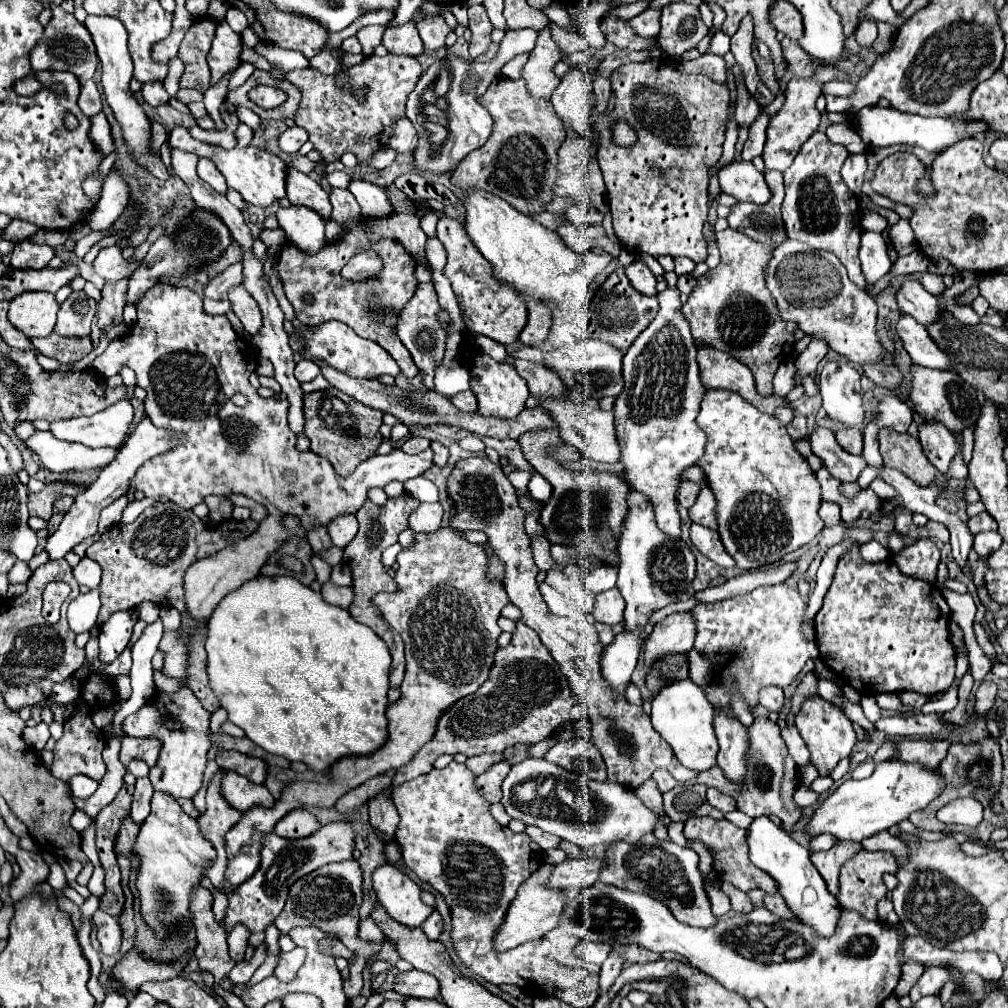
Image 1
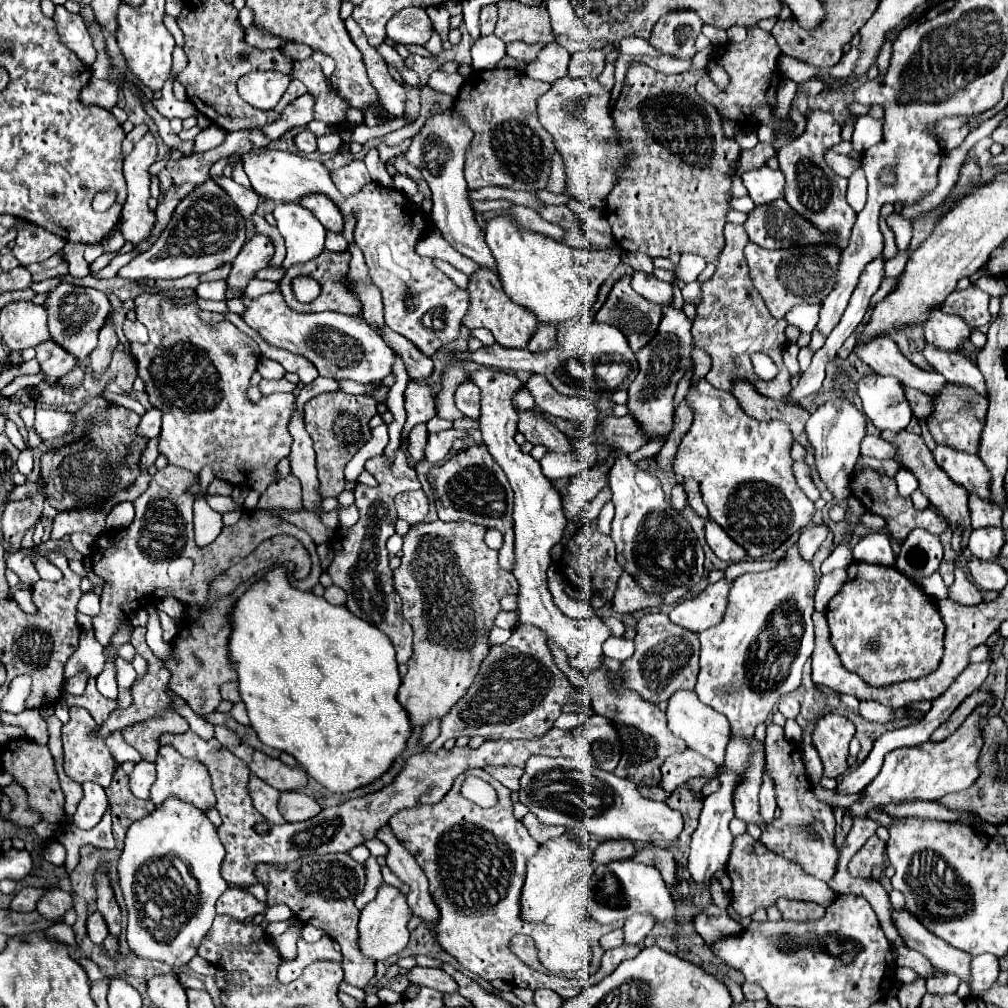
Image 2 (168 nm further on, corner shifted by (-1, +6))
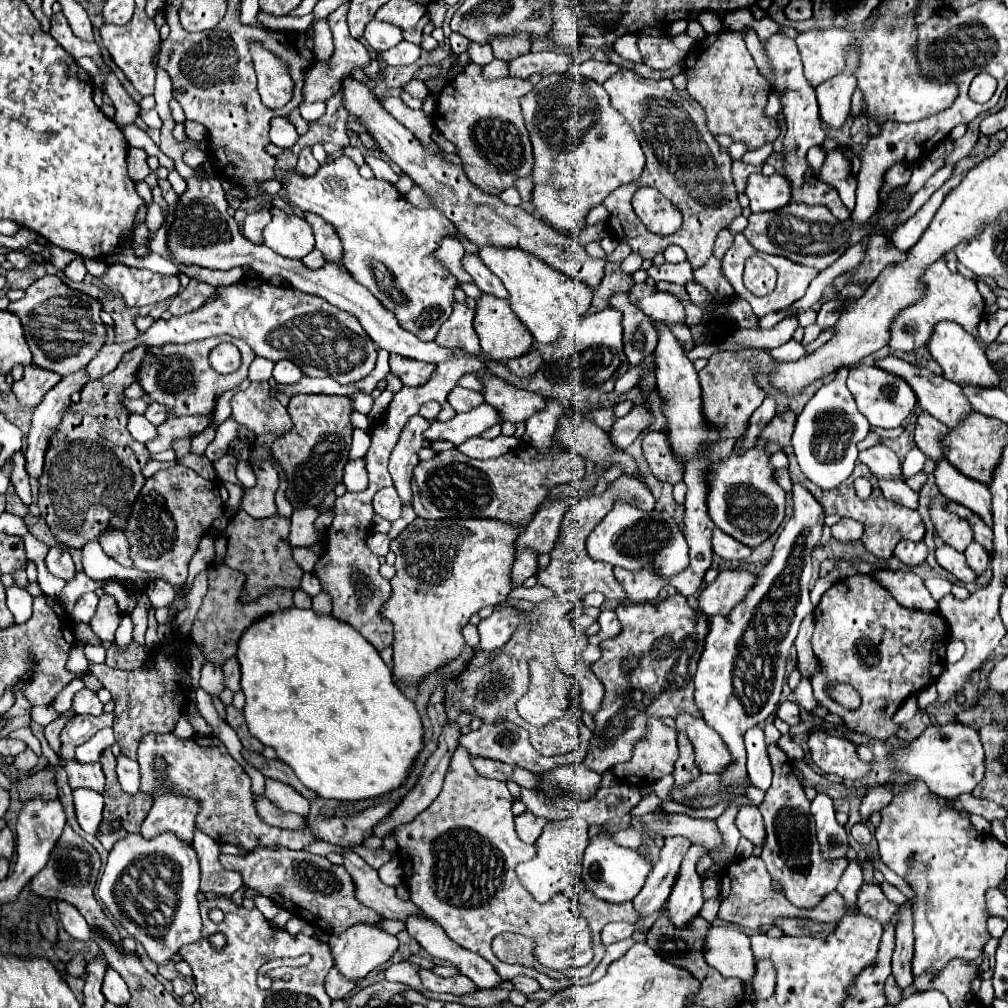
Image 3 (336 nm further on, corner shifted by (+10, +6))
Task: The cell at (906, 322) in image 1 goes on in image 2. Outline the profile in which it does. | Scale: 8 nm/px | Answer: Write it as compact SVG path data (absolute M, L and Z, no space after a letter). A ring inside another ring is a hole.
M926 343L922 355L932 365L934 371L938 371L946 377L946 381L960 383L960 385L970 385L978 393L986 395L986 385L984 385L982 373L960 351L954 351L954 353L952 351L942 351L942 349L936 349L936 345Z

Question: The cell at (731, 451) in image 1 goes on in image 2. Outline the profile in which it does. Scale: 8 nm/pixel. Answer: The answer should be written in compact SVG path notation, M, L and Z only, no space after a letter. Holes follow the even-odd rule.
M700 379L694 387L690 387L686 399L692 403L694 421L678 445L674 471L700 483L710 519L716 521L728 533L728 537L742 545L752 559L760 559L762 555L776 551L788 537L812 525L816 507L796 483L792 471L794 459L790 457L794 439L788 425L782 421L758 421L746 415L730 391L716 389L706 379Z

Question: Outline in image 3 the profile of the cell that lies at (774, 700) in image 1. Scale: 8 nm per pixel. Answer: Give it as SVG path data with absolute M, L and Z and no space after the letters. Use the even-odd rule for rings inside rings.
M785 701L785 703L781 703L779 705L779 709L777 709L777 717L779 719L783 719L785 723L789 723L789 725L797 725L799 721L801 721L801 709L799 709L799 705L797 703L791 703L791 701Z

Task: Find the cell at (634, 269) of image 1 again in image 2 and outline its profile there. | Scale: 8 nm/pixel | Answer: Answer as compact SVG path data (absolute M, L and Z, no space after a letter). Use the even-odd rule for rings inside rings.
M634 271L632 273L632 289L636 293L640 293L642 297L646 297L648 301L658 303L658 305L672 301L672 285L656 279L652 273Z

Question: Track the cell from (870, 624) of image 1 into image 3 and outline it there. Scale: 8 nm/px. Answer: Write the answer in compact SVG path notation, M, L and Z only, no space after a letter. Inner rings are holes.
M855 575L843 581L837 581L819 601L813 611L815 615L815 633L811 637L813 653L819 661L819 669L811 675L811 687L815 701L825 707L829 713L835 713L843 719L845 729L853 733L863 733L871 739L889 739L899 731L899 725L893 723L893 715L903 705L903 701L911 695L921 693L925 687L935 683L935 679L943 673L945 667L945 643L949 637L949 625L939 613L915 611L899 605L889 591L883 591L881 585L869 575ZM829 683L849 683L861 693L861 707L855 711L845 711L827 695Z

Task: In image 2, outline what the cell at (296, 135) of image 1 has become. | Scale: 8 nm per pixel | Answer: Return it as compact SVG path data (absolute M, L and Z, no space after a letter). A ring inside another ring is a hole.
M306 129L294 137L294 143L296 143L296 147L298 147L302 153L312 153L312 151L316 151L316 135L310 133L310 131L306 131Z

